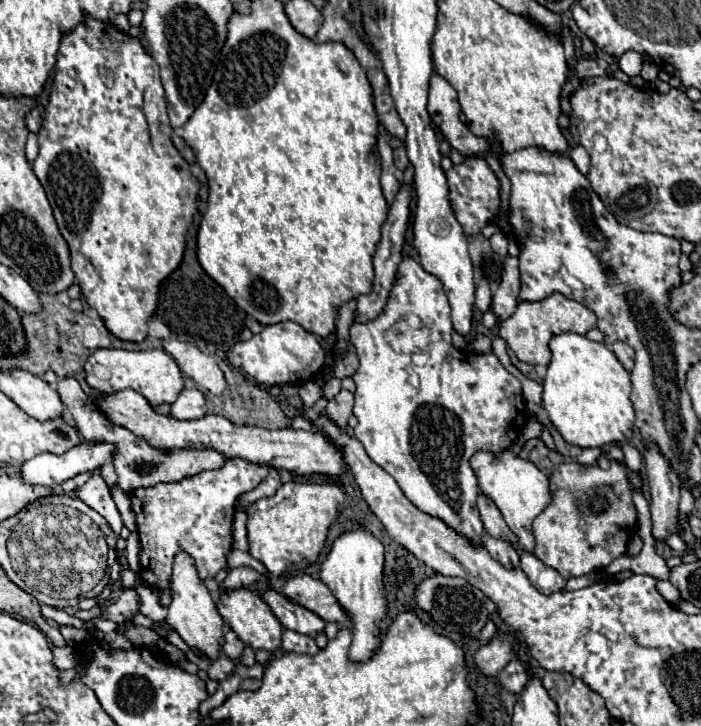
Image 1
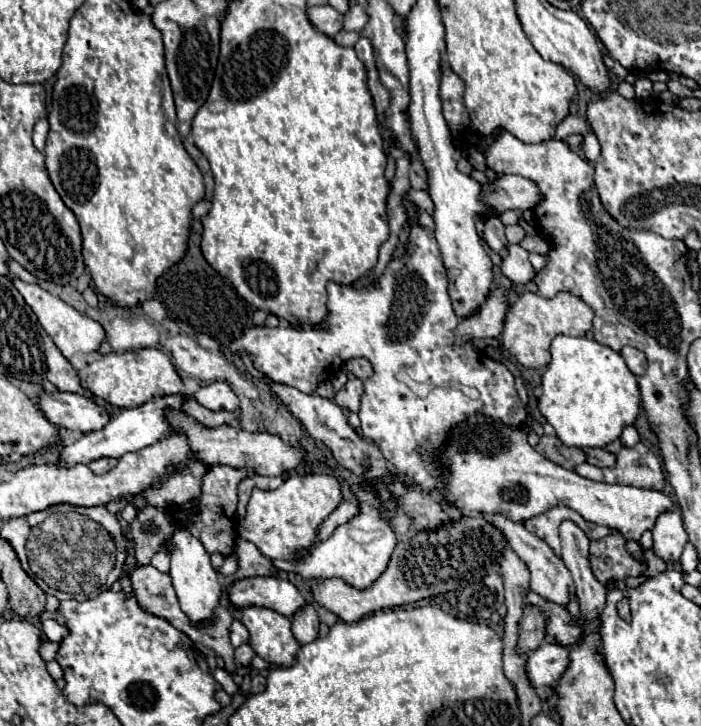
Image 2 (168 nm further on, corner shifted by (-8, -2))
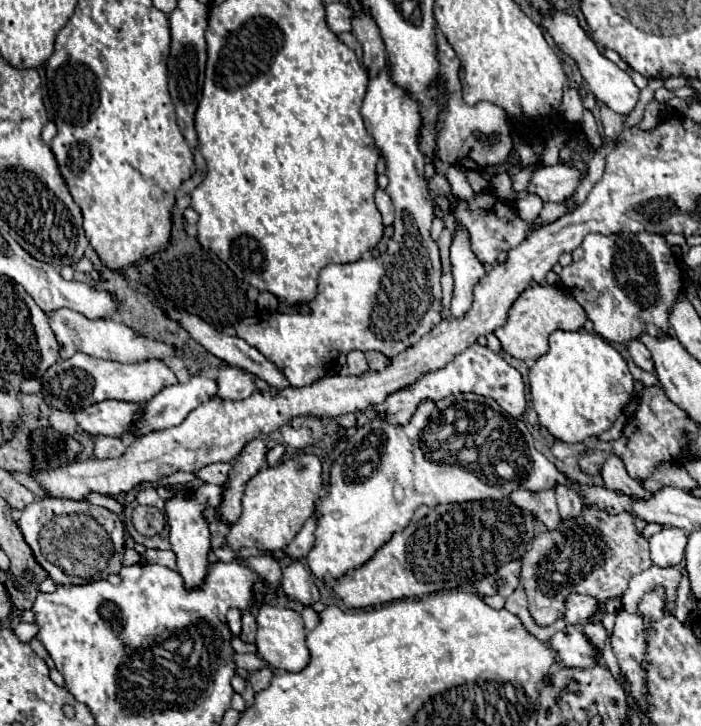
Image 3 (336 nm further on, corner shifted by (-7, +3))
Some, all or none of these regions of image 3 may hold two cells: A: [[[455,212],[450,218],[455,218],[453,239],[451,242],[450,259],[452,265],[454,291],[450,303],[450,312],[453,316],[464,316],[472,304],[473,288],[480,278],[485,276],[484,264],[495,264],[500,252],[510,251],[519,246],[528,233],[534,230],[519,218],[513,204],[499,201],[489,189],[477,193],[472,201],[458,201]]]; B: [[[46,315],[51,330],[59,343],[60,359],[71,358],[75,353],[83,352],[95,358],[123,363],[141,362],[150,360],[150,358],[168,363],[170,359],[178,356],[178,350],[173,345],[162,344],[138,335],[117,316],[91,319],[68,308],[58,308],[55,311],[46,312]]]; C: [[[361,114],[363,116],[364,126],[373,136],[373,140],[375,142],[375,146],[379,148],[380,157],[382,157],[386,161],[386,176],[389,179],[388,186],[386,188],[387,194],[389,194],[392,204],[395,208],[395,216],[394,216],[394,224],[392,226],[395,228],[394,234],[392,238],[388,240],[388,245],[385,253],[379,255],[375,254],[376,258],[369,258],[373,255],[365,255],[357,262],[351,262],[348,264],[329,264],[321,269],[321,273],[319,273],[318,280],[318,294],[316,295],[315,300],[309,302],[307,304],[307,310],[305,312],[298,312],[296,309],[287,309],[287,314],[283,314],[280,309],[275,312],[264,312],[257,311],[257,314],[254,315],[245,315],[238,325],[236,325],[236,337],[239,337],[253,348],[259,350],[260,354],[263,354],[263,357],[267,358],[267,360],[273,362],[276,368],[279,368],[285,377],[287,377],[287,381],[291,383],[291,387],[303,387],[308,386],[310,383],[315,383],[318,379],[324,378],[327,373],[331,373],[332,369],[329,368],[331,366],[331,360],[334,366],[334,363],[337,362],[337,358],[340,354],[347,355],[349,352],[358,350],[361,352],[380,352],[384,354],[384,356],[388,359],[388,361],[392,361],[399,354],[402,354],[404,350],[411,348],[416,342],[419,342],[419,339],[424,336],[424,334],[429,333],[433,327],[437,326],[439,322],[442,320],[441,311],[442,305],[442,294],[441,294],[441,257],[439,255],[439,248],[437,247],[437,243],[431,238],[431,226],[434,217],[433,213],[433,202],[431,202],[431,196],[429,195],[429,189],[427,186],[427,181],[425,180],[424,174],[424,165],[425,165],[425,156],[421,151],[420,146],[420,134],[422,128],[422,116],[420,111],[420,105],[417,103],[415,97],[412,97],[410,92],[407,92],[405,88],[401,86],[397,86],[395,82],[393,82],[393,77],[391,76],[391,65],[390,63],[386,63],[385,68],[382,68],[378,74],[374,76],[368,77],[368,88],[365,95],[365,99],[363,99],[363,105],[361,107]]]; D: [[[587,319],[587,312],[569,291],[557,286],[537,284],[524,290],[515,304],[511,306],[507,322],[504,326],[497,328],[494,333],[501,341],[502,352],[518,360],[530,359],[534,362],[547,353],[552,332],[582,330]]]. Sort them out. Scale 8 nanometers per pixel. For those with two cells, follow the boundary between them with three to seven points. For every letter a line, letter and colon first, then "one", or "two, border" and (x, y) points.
A: two, border (457, 226), (461, 226), (466, 231), (470, 241), (470, 248), (484, 263)
B: one
C: one
D: one

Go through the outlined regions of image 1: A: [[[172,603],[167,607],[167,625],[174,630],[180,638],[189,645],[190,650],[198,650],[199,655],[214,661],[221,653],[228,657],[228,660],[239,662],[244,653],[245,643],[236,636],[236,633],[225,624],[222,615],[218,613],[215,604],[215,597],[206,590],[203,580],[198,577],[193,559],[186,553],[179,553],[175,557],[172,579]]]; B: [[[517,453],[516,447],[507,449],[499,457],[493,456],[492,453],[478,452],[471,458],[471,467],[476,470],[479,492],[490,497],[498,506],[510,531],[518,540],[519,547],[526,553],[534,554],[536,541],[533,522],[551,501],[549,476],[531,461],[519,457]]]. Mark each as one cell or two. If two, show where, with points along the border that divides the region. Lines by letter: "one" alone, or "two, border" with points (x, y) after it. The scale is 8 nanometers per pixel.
A: two, border (224, 623), (224, 638), (222, 652)
B: one

